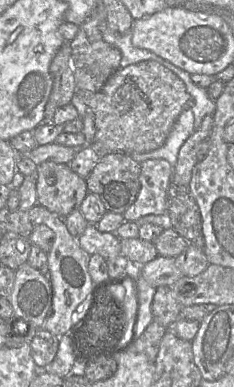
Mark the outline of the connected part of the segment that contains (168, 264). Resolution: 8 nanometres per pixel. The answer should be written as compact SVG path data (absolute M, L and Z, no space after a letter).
M157 256L154 260L141 265L138 275L133 272L132 282L136 286L138 277L142 277L154 288L160 286L172 286L183 277L183 274L176 266L175 258Z

